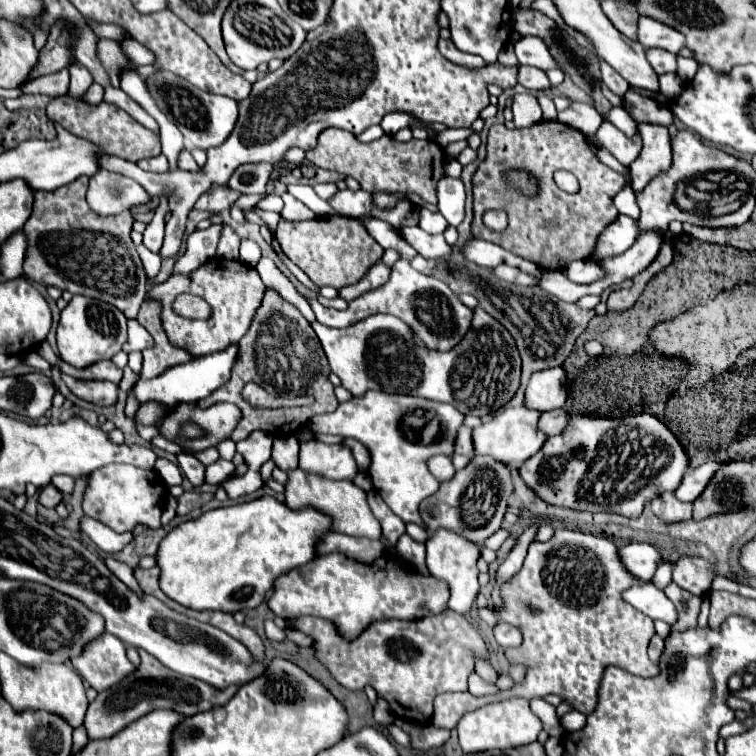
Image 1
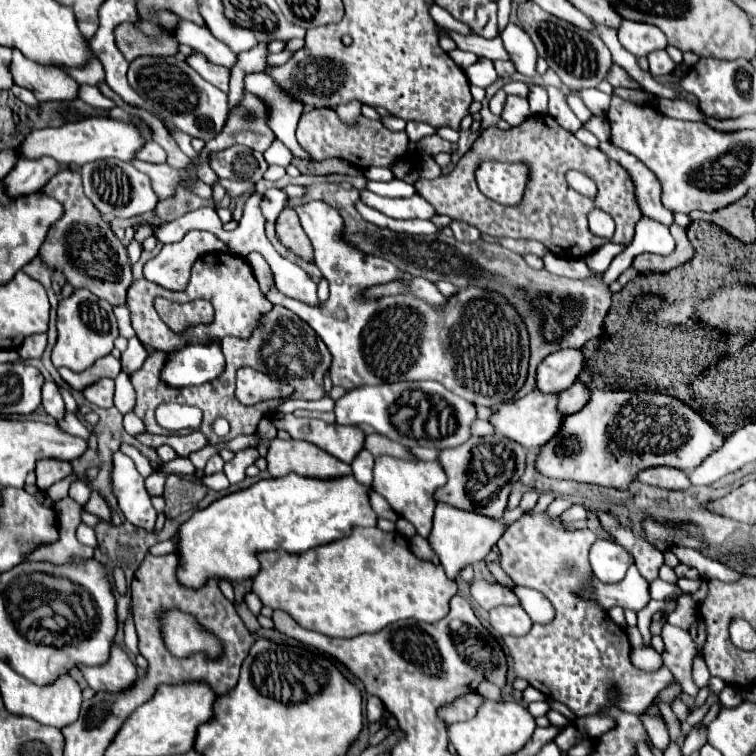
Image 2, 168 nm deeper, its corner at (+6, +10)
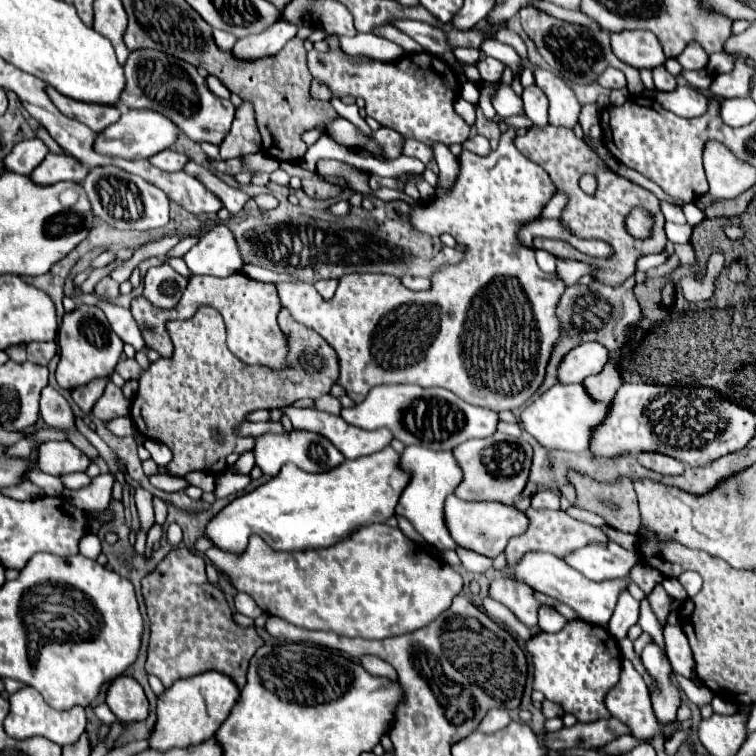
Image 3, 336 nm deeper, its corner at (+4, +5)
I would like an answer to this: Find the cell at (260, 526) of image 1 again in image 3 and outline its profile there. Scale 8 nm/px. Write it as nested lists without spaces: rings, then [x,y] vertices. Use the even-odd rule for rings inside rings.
[[[386,447],[374,455],[344,461],[324,473],[306,473],[286,463],[276,477],[234,499],[206,527],[206,535],[222,551],[242,553],[250,535],[260,535],[276,551],[302,551],[336,545],[360,527],[384,523],[408,485],[410,475],[400,469],[400,453]]]

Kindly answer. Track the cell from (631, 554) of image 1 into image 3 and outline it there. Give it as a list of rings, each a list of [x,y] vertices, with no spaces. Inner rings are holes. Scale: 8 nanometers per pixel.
[[[608,541],[606,545],[590,543],[576,549],[564,555],[562,561],[592,581],[606,581],[628,577],[630,569],[638,563],[638,557],[636,551],[628,551],[614,541]]]

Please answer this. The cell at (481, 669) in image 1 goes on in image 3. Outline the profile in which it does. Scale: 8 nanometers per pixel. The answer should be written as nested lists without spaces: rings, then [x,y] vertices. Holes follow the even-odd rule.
[[[492,709],[492,711],[482,719],[482,723],[478,725],[478,731],[490,735],[490,733],[496,733],[496,731],[508,727],[508,723],[510,723],[510,717],[508,717],[508,711],[506,711],[506,709]]]

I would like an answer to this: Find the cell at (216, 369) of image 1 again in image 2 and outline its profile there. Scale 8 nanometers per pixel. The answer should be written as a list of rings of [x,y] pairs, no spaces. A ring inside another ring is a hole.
[[[190,344],[166,356],[160,380],[170,388],[206,384],[218,378],[226,368],[220,344]]]

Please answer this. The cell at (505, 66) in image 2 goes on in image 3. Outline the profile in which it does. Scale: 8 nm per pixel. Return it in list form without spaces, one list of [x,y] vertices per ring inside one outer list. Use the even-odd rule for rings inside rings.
[[[482,57],[482,59],[476,63],[476,69],[480,71],[482,81],[494,83],[494,81],[498,81],[498,79],[502,77],[504,65],[502,65],[498,59],[492,59],[492,57]]]

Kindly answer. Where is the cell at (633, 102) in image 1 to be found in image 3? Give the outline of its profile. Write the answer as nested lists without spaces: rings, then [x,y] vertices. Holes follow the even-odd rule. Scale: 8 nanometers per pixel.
[[[610,67],[598,77],[598,83],[606,89],[622,89],[622,87],[626,87],[626,77],[624,77],[622,71]]]

